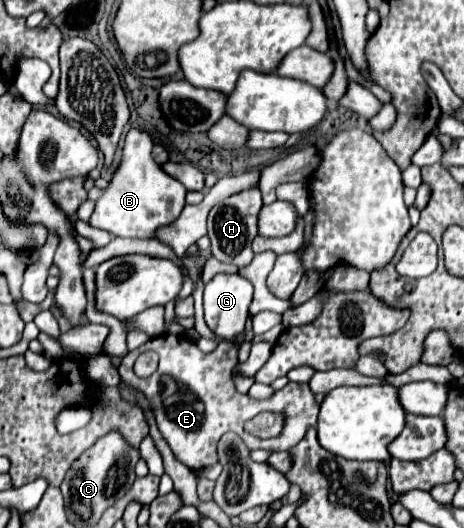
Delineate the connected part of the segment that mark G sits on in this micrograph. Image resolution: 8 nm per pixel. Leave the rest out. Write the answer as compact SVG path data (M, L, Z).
M218 273L204 285L206 325L224 339L232 339L240 331L244 331L250 303L252 283L240 273Z

